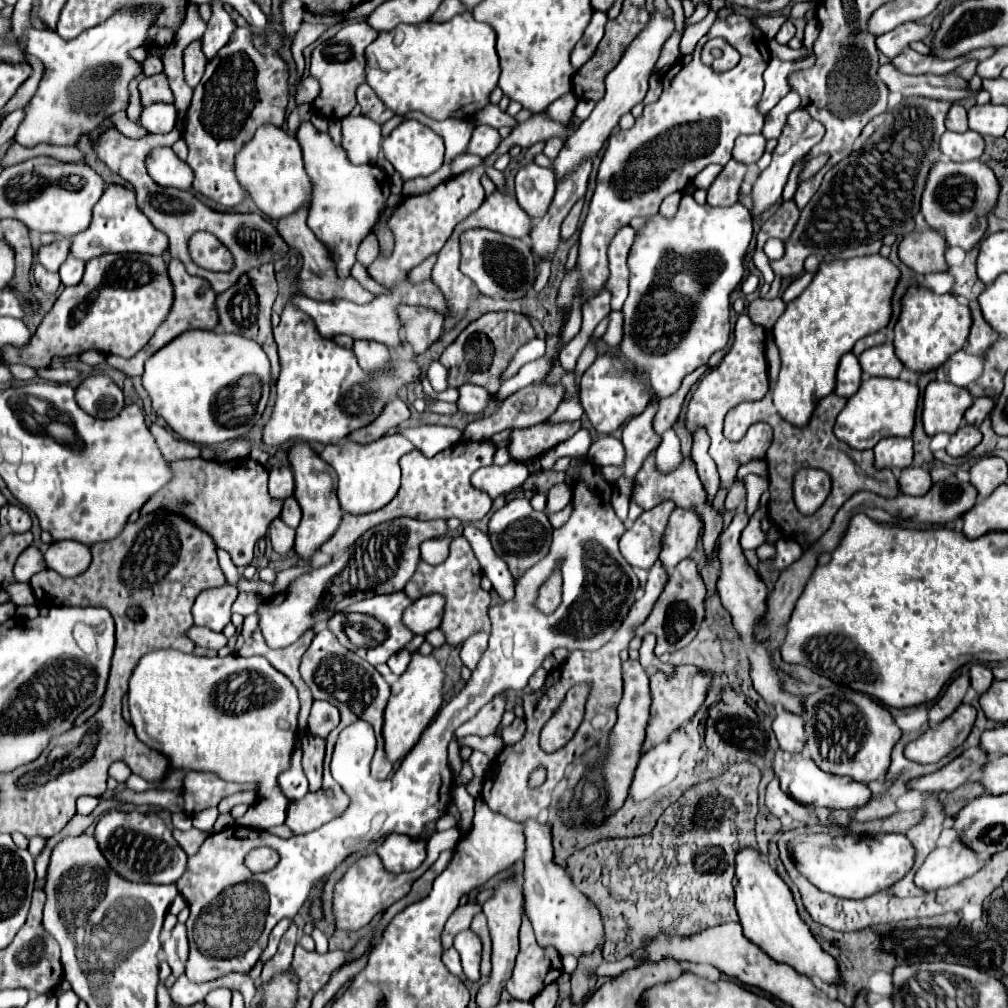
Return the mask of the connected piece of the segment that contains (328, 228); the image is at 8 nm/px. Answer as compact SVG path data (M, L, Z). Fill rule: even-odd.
M300 122L296 134L300 148L304 152L304 166L312 180L312 204L308 210L308 226L328 248L334 248L340 254L336 264L338 278L350 275L350 268L356 262L356 250L362 238L372 232L376 216L380 216L384 208L384 200L388 198L390 182L384 170L376 164L356 166L348 160L346 150L336 146L332 138L324 132L318 132L312 122Z

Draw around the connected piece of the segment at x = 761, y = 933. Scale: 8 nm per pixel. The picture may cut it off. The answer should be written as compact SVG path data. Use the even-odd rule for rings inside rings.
M742 848L736 854L736 874L732 884L736 892L736 910L748 940L760 946L772 960L790 964L812 980L824 982L828 986L840 982L836 960L820 948L810 928L800 918L790 888L756 848Z

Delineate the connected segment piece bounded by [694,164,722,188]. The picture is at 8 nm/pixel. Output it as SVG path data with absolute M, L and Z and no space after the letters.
M706 166L696 178L694 178L694 186L696 188L710 188L710 184L714 182L714 178L718 176L718 172L720 172L722 168L720 166Z

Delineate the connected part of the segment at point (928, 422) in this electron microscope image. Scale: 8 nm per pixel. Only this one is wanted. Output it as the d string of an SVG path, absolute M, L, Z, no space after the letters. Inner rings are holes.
M934 380L926 386L922 422L928 436L938 432L954 434L964 418L966 408L972 406L972 396L966 388Z

